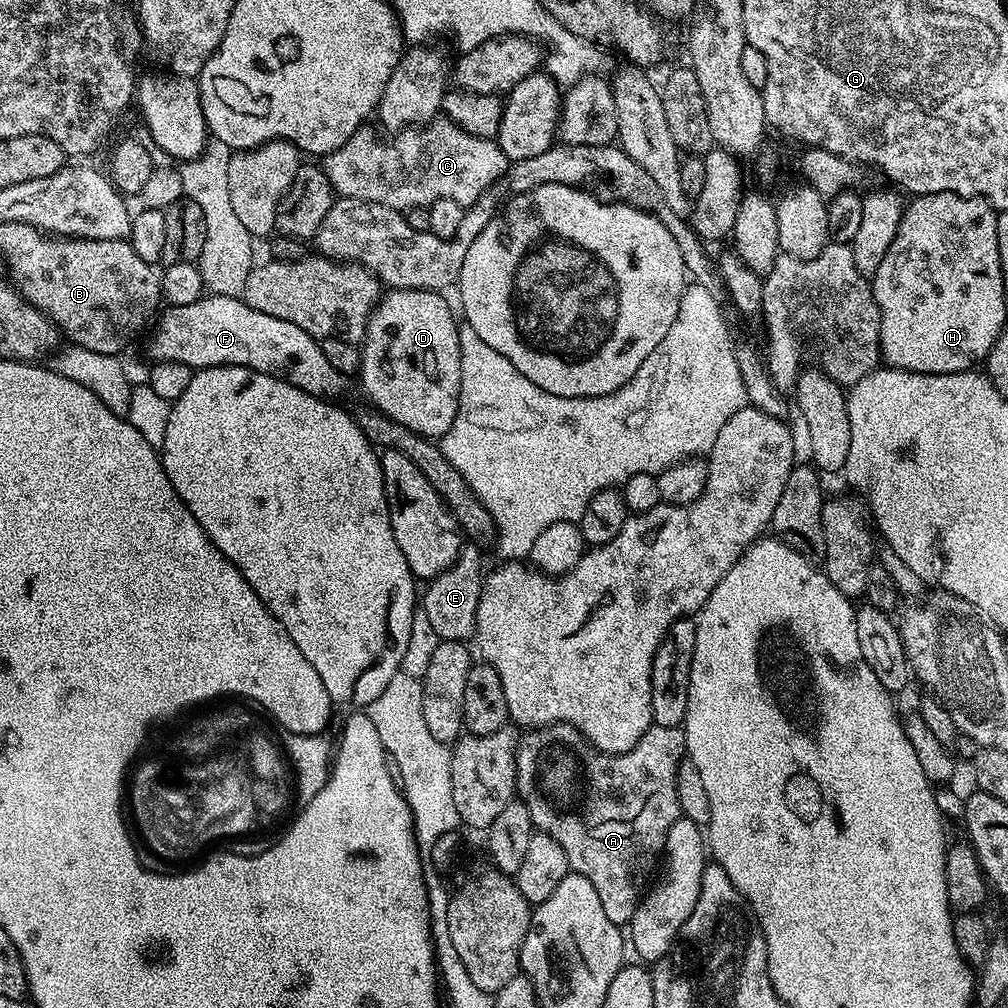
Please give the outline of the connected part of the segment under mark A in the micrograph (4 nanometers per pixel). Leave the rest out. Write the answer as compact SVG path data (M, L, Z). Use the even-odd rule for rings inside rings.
M569 724L552 726L547 730L528 730L519 737L516 746L516 790L518 794L526 794L523 802L530 802L524 805L526 810L530 810L532 827L537 832L550 834L550 838L566 850L569 869L586 878L590 886L598 890L602 910L606 910L606 918L610 918L610 922L621 926L632 923L632 915L640 905L646 885L653 875L652 867L655 864L657 867L658 857L664 851L666 834L681 817L676 775L685 756L683 727L657 724L648 728L630 751L613 756L593 748L587 738ZM534 748L552 748L550 762L554 766L544 772L540 792L534 792Z

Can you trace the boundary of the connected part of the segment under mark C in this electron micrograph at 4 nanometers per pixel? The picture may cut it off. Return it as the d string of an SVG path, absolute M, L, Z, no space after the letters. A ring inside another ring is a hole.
M447 118L429 120L423 126L401 128L388 138L392 140L383 140L374 129L368 127L362 126L341 148L323 157L324 173L326 178L330 178L333 193L337 197L381 203L382 206L392 207L403 214L408 212L407 208L424 210L439 200L453 200L469 206L483 192L498 185L496 183L500 179L503 181L509 171L510 161L495 139L470 134Z

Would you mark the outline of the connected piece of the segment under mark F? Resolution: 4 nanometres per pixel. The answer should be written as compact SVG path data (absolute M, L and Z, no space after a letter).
M205 294L201 296L198 302L191 303L187 306L165 307L161 314L157 317L158 322L148 344L148 352L152 356L152 360L157 363L166 361L174 361L178 364L190 365L194 370L203 370L206 368L218 368L221 366L231 366L233 368L249 368L255 372L261 372L267 376L273 376L279 380L285 380L287 384L293 384L296 388L300 388L306 393L313 396L319 396L327 400L338 400L338 397L344 396L351 392L352 388L346 382L346 376L340 373L327 361L325 354L321 348L321 341L317 337L312 336L306 330L302 330L298 326L294 326L294 322L286 322L282 318L274 318L274 314L262 314L262 310L254 310L249 304L245 304L243 299L237 298L232 294Z

